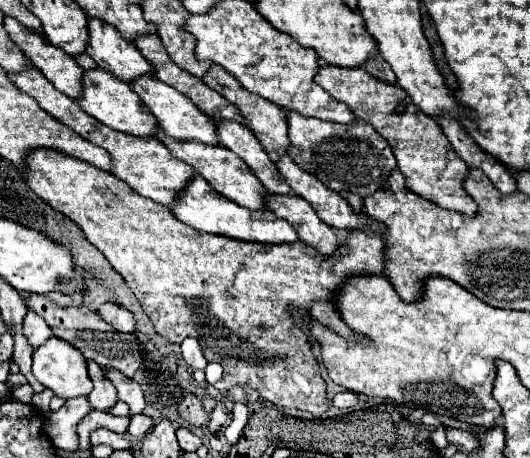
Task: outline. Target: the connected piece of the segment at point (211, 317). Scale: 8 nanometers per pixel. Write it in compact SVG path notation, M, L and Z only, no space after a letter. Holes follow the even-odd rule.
M54 148L30 150L20 176L28 182L32 192L82 228L86 240L94 244L106 256L110 266L124 278L126 286L134 292L142 310L148 314L162 338L166 338L170 344L182 344L182 340L188 336L200 340L206 360L218 362L224 368L220 390L246 384L256 390L262 400L268 400L274 406L298 408L316 416L330 408L320 366L316 364L308 338L296 326L290 308L308 310L312 318L334 328L344 338L360 338L340 318L332 306L332 296L334 290L352 274L382 274L382 240L378 236L356 230L354 236L348 236L348 242L344 244L344 248L348 248L346 254L340 254L340 258L326 258L300 240L296 240L296 244L268 246L198 232L176 220L170 208L136 194L128 184L110 172L60 154ZM260 324L266 324L266 330L260 330Z

